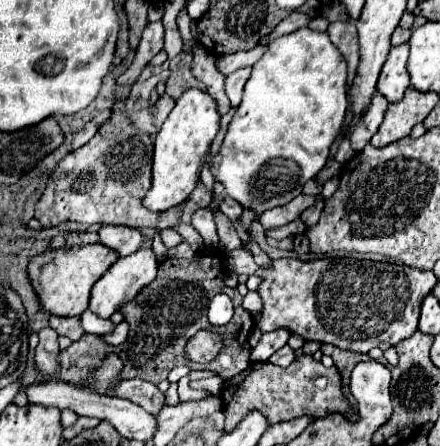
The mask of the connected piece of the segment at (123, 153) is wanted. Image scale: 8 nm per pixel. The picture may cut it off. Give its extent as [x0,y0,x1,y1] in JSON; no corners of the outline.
[35,22,163,228]

